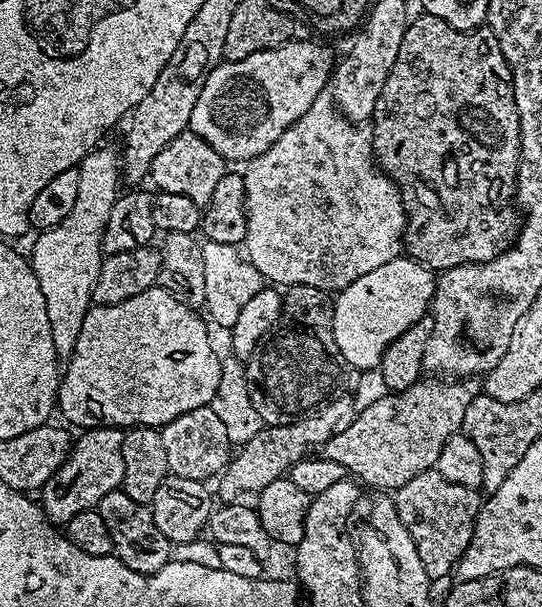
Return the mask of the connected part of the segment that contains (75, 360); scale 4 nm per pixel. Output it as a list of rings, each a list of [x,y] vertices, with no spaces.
[[[158,287],[143,291],[123,303],[93,305],[83,319],[83,327],[79,327],[79,339],[75,339],[75,351],[67,359],[66,365],[69,366],[66,369],[64,366],[63,376],[57,387],[56,408],[70,421],[70,423],[68,422],[70,426],[78,425],[78,430],[84,431],[102,427],[132,427],[135,425],[160,427],[171,423],[171,419],[179,419],[179,415],[183,415],[187,411],[195,411],[204,405],[210,406],[212,397],[219,388],[222,358],[213,350],[213,341],[209,338],[208,328],[210,329],[210,326],[207,324],[206,318],[198,310],[189,309],[175,299],[174,295],[169,294],[167,290]]]

